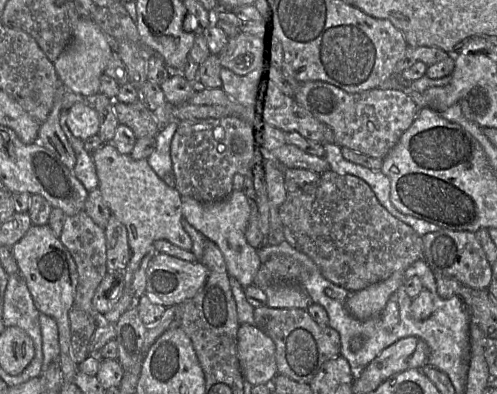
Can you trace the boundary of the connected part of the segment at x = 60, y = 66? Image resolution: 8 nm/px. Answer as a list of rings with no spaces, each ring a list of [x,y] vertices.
[[[80,17],[74,27],[70,44],[54,63],[56,74],[66,89],[86,98],[93,98],[98,94],[100,78],[112,53],[116,52],[116,43],[91,18]]]

